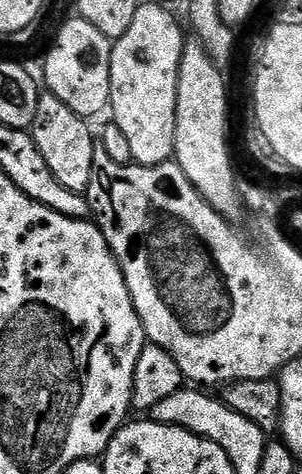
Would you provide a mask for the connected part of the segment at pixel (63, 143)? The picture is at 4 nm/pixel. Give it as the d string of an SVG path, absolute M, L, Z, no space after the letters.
M40 92L37 111L29 130L30 137L57 183L79 194L86 194L92 188L97 160L97 141L94 136L91 138L91 129L87 125L90 124L69 111L69 107L65 107L65 103L57 99L57 95Z

